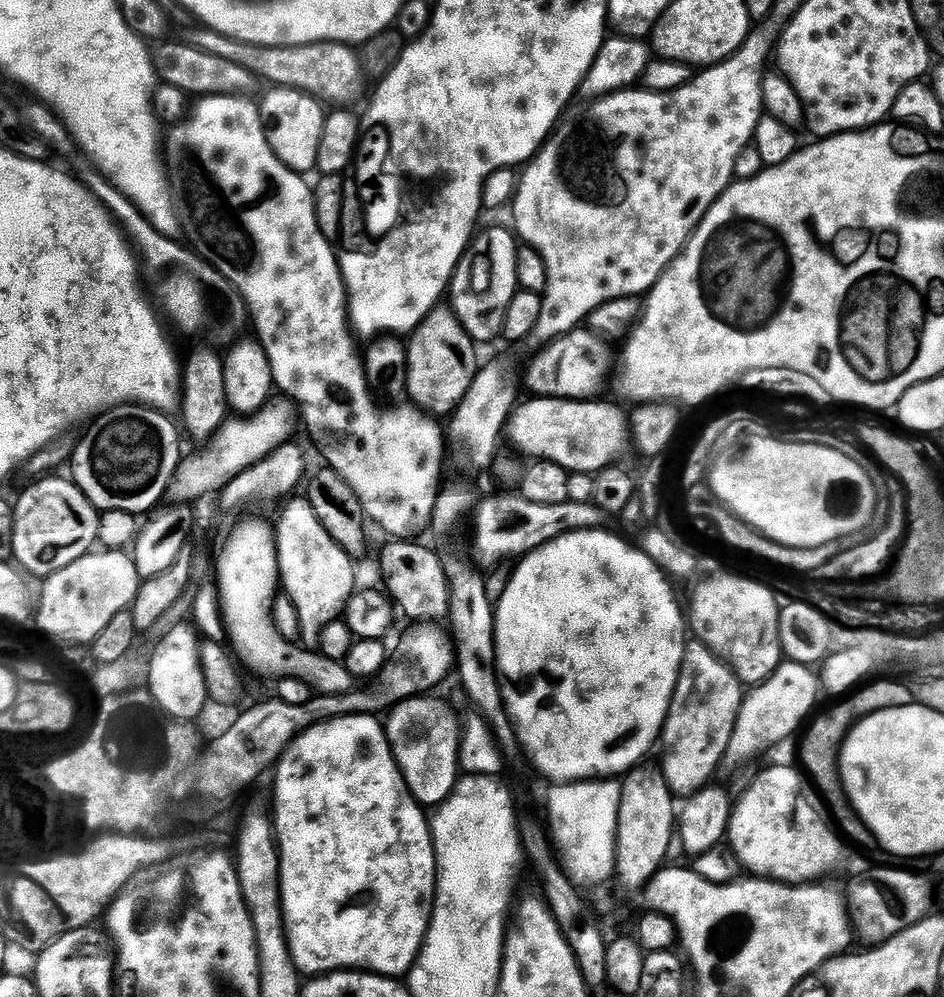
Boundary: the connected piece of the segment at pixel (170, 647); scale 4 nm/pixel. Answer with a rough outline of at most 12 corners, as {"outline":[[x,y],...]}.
{"outline":[[198,632],[166,634],[148,668],[151,699],[173,721],[210,700]]}

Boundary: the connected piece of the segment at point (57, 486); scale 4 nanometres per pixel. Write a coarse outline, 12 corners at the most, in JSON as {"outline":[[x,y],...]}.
{"outline":[[71,479],[14,500],[15,563],[47,578],[98,544],[100,512]]}

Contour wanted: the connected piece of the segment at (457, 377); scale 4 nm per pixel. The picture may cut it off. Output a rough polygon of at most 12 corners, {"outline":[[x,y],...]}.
{"outline":[[451,307],[410,333],[407,399],[451,417],[482,367]]}

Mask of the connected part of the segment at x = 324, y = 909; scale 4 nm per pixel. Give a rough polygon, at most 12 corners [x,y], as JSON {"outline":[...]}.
{"outline":[[375,715],[275,765],[296,969],[403,977],[436,851]]}

